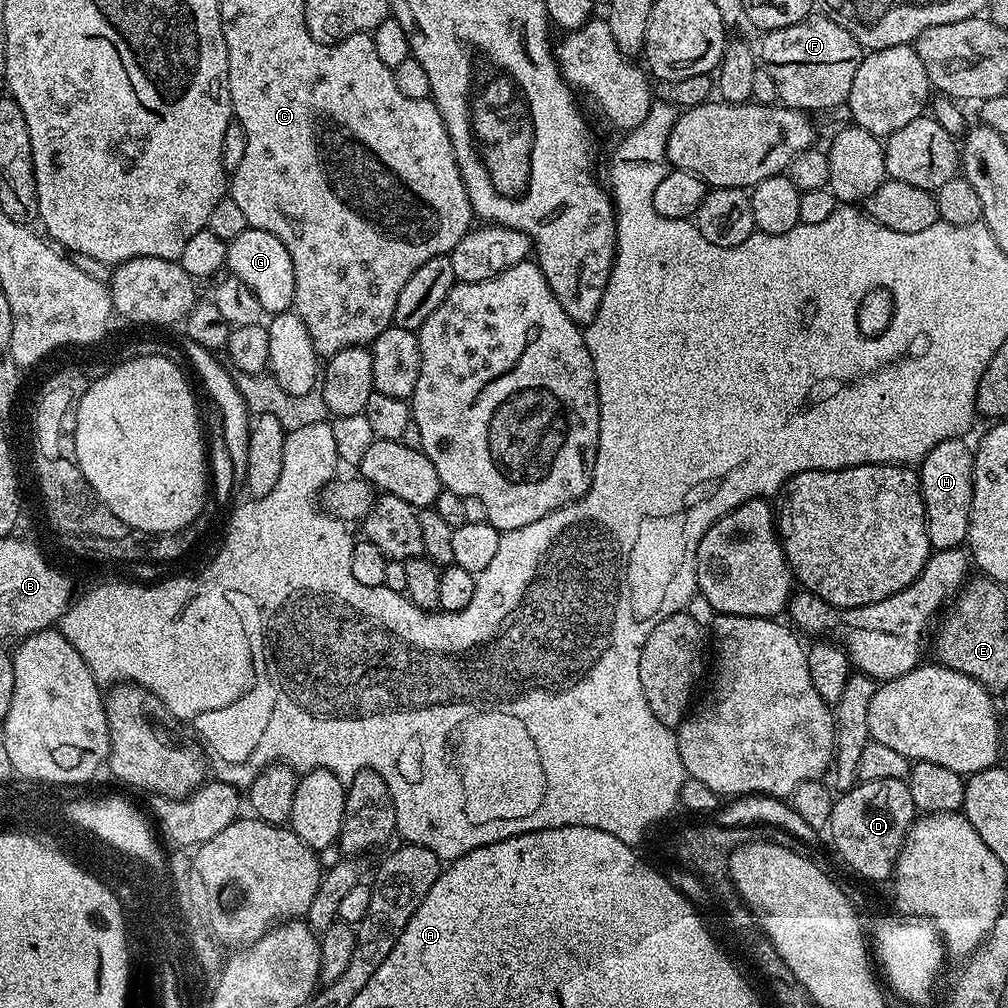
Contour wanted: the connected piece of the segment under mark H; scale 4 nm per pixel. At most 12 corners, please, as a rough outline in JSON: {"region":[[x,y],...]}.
{"region":[[938,442],[918,464],[937,552],[968,539],[974,452]]}

